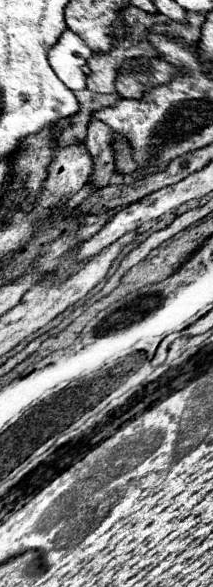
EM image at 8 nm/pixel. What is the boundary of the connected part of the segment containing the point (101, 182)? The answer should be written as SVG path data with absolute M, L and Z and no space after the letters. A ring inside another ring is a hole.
M90 117L88 121L88 133L86 133L86 147L90 155L94 155L94 175L90 177L98 187L108 185L112 173L114 173L114 151L112 151L112 129L96 119Z

